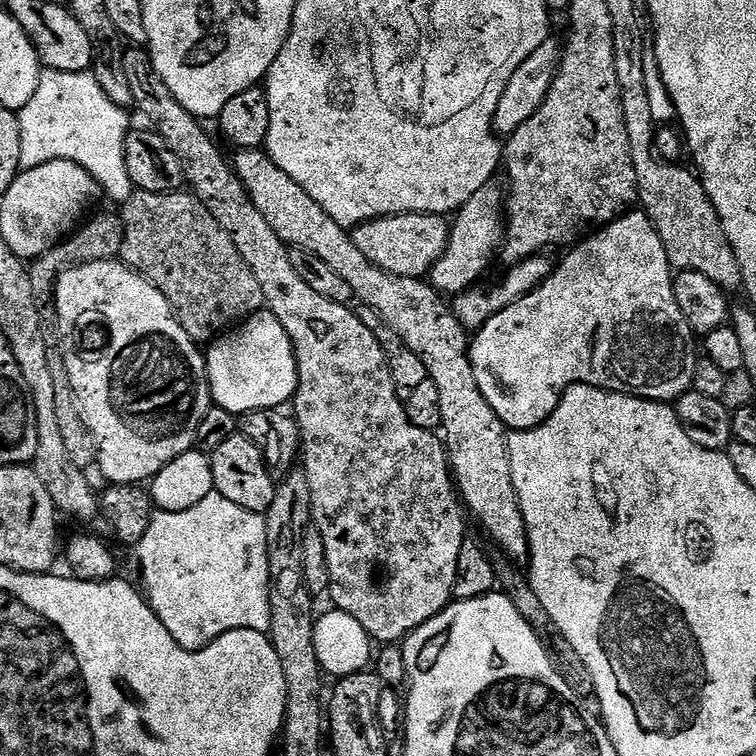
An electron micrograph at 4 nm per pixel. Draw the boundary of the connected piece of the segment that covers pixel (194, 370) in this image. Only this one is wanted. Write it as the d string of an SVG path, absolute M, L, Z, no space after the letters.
M119 259L95 260L89 264L77 264L67 268L56 278L55 300L56 320L60 323L60 336L64 339L64 349L62 349L64 365L70 378L72 395L76 397L77 405L82 409L86 426L96 443L95 463L98 465L98 469L100 468L101 474L108 479L107 483L112 486L118 484L140 486L151 481L152 477L157 476L167 464L174 462L174 458L178 458L184 452L193 451L198 434L198 422L202 422L206 410L213 407L214 393L208 389L208 362L205 353L201 351L196 341L190 338L190 334L186 334L186 330L182 330L182 326L176 321L176 313L172 311L170 302L165 296L145 276L133 272L127 264Z

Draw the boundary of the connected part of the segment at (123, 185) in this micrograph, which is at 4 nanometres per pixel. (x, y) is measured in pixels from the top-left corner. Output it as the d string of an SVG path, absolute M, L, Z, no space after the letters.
M49 68L41 71L34 98L20 109L22 134L21 169L65 160L82 166L96 180L96 187L112 200L123 202L134 191L130 170L126 170L124 142L128 137L129 113L118 107L98 86L91 71L63 72Z

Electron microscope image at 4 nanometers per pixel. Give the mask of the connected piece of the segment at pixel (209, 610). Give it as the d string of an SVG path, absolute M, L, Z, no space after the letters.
M215 490L198 506L190 506L190 510L178 510L177 512L157 511L153 515L150 526L146 526L146 534L141 538L138 551L140 551L140 576L144 579L143 591L146 593L146 599L150 607L156 612L156 617L170 630L174 642L182 646L188 652L196 652L204 648L210 642L214 642L222 634L230 630L245 628L255 632L270 633L270 598L268 597L268 543L266 542L266 526L264 525L264 516L258 512L242 510L242 506L234 506L234 502L222 498Z

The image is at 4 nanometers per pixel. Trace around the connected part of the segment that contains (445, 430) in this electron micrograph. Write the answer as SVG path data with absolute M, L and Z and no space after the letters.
M242 148L235 153L234 167L236 177L242 182L242 186L247 190L249 198L258 206L258 214L270 222L270 230L282 238L282 242L293 248L301 248L326 262L330 270L335 270L344 281L350 285L353 297L366 308L373 308L406 342L418 358L422 358L422 366L426 366L428 378L434 382L434 386L440 392L442 405L442 438L445 445L445 451L448 454L448 463L450 471L454 477L455 487L458 489L458 495L462 501L463 507L467 509L478 523L484 527L484 532L501 548L503 555L513 562L522 562L528 560L528 531L526 522L522 518L522 510L518 502L518 494L514 490L514 478L510 470L510 454L508 453L509 431L507 425L501 422L498 414L494 413L494 408L484 399L482 392L478 389L477 378L474 377L474 370L471 357L470 336L467 329L461 326L461 322L456 317L453 305L441 293L432 287L427 279L417 278L415 276L399 276L382 271L370 258L358 250L352 241L352 233L347 228L338 226L286 170L274 166L274 162L268 156L267 151L258 148Z

